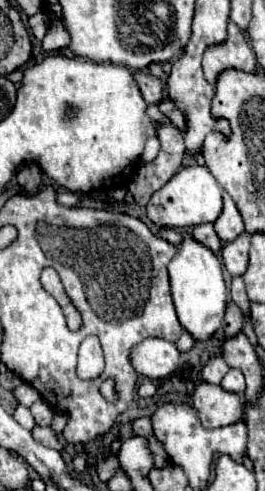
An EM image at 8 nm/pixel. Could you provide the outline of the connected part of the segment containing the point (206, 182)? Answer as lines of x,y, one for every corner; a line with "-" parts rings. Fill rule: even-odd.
187,166
179,170
161,190
157,190
149,204
147,216
161,228
189,228
205,222
215,222
223,210
223,192
207,166

